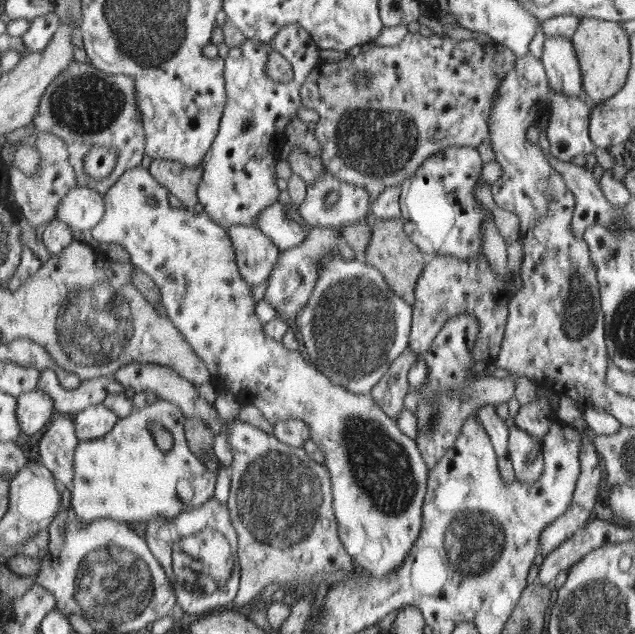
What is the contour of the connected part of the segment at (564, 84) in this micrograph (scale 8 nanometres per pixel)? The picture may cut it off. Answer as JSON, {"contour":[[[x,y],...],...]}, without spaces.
{"contour":[[[545,37],[540,60],[545,67],[549,87],[556,94],[586,97],[579,61],[569,38]]]}

